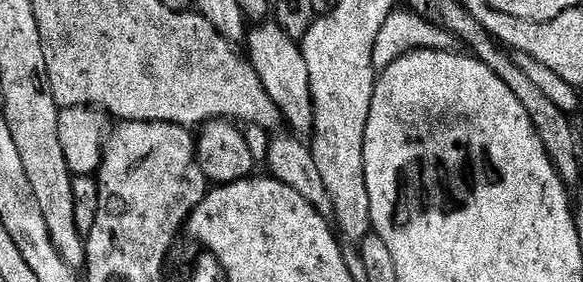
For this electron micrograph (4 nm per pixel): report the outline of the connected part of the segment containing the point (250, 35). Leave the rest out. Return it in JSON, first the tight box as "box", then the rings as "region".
{"box":[246,20,314,136],"region":[[[269,20],[253,25],[247,31],[247,46],[246,57],[251,62],[254,72],[258,72],[262,88],[266,88],[274,104],[278,104],[281,119],[292,129],[289,131],[300,136],[311,135],[314,124],[314,100],[310,96],[310,71],[306,68],[301,43],[286,36],[286,32],[282,32],[282,28],[276,25],[275,21]]]}

